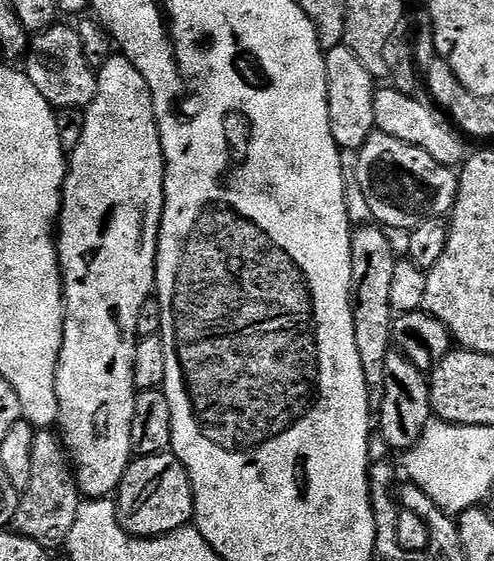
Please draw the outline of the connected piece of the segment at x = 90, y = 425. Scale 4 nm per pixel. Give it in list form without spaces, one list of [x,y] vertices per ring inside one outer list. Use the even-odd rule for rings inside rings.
[[[115,56],[97,71],[98,91],[90,106],[85,107],[84,132],[76,148],[68,154],[66,182],[62,186],[62,211],[58,214],[56,241],[58,244],[58,263],[62,269],[62,292],[66,300],[66,323],[64,340],[60,348],[60,360],[56,364],[56,396],[58,397],[58,425],[60,437],[76,471],[78,489],[87,499],[110,498],[122,483],[122,477],[132,461],[132,420],[134,419],[134,348],[138,345],[138,321],[140,308],[152,297],[154,269],[158,259],[158,233],[164,212],[164,180],[166,161],[160,144],[158,121],[154,115],[154,105],[144,76],[126,58]]]

